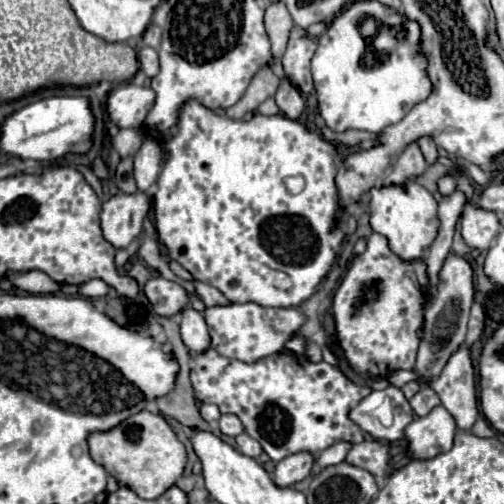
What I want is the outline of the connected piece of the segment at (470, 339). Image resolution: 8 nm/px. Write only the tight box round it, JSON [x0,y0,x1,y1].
[465,302,485,348]

